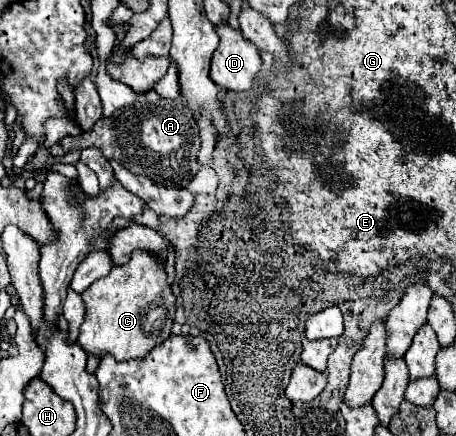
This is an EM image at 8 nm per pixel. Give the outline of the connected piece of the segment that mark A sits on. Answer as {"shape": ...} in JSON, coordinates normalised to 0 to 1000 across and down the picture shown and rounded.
{"shape":[[[346,232],[333,241],[289,241],[219,273],[197,305],[140,314],[110,337],[114,360],[140,360],[158,346],[215,337],[232,365],[259,365],[281,392],[320,401],[360,429],[408,429],[434,397],[439,310],[421,255],[395,232]]]}

